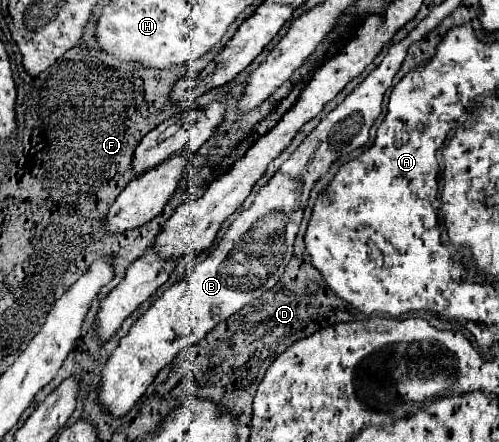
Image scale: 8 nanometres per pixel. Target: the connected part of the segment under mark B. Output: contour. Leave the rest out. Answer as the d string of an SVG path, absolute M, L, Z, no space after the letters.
M402 41L394 43L382 63L352 93L348 93L348 97L302 141L292 157L282 163L274 177L258 191L250 209L244 209L232 221L218 247L210 251L210 255L198 263L192 273L168 287L162 297L158 297L150 309L138 317L128 335L120 339L120 345L114 349L102 371L100 385L100 401L112 415L120 417L128 413L154 381L156 373L166 367L178 351L204 339L220 321L228 319L280 281L292 257L294 239L312 185L324 177L332 161L366 145L368 131L382 111L384 93L392 85L404 57L406 51L402 51Z

